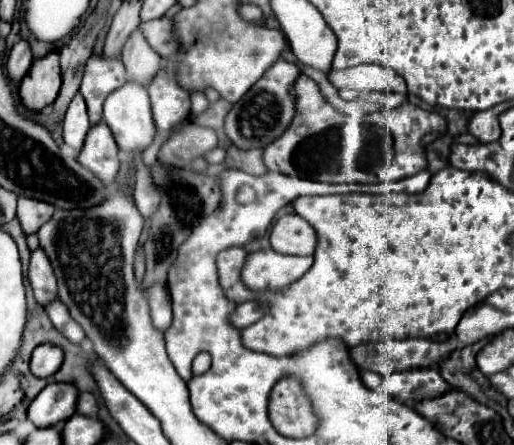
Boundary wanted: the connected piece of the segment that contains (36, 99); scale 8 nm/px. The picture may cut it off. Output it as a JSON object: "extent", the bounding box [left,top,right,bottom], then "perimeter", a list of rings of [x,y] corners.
{"extent":[19,51,61,111],"perimeter":[[[51,51],[45,57],[37,59],[27,75],[21,79],[19,97],[27,109],[41,111],[51,105],[61,87],[61,67],[59,51]]]}

